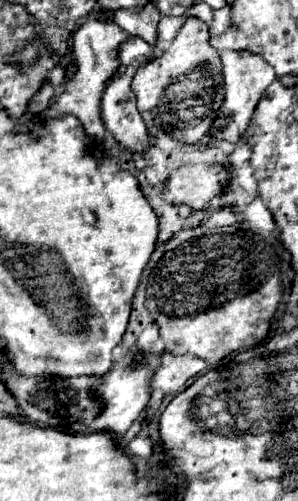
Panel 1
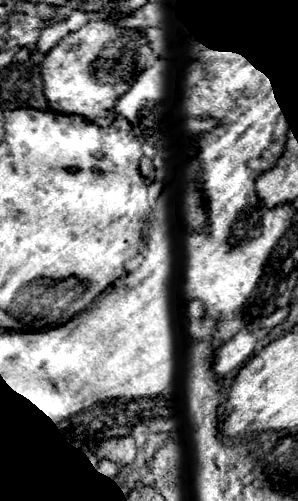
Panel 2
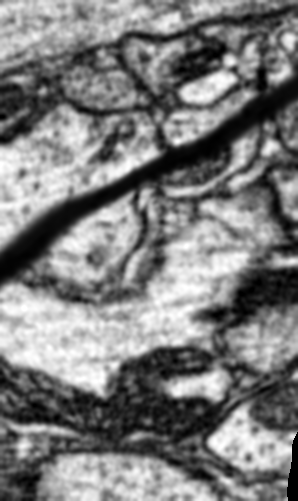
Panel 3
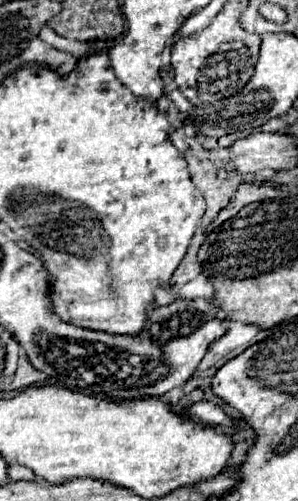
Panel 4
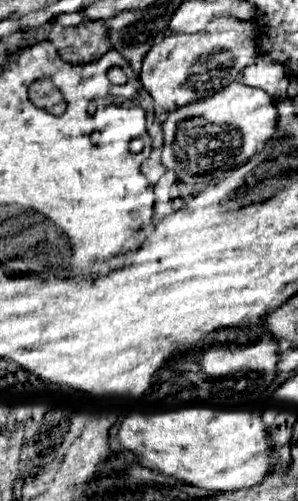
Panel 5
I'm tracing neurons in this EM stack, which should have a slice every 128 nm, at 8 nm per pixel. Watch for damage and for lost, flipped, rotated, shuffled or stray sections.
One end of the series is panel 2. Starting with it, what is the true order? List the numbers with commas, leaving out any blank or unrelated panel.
2, 5, 3, 4, 1

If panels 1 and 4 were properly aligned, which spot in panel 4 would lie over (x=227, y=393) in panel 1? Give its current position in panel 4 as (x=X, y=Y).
(x=264, y=363)

